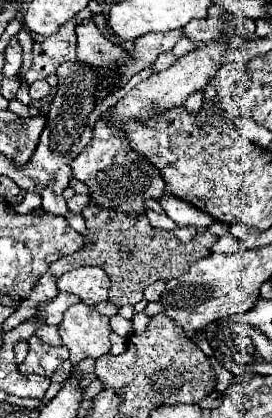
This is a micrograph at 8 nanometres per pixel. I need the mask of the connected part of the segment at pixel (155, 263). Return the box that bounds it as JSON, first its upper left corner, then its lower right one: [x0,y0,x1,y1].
[49,203,217,305]

